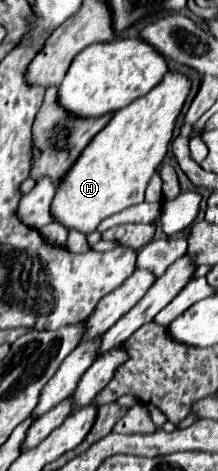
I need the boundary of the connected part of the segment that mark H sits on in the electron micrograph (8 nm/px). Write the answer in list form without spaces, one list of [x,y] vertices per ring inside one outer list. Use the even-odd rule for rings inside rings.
[[[168,72],[146,96],[136,98],[126,108],[118,110],[110,124],[94,136],[88,148],[84,148],[78,156],[78,162],[60,180],[50,206],[54,220],[68,230],[90,234],[104,218],[144,202],[144,190],[166,156],[176,118],[188,98],[188,92],[190,80],[184,74]]]

